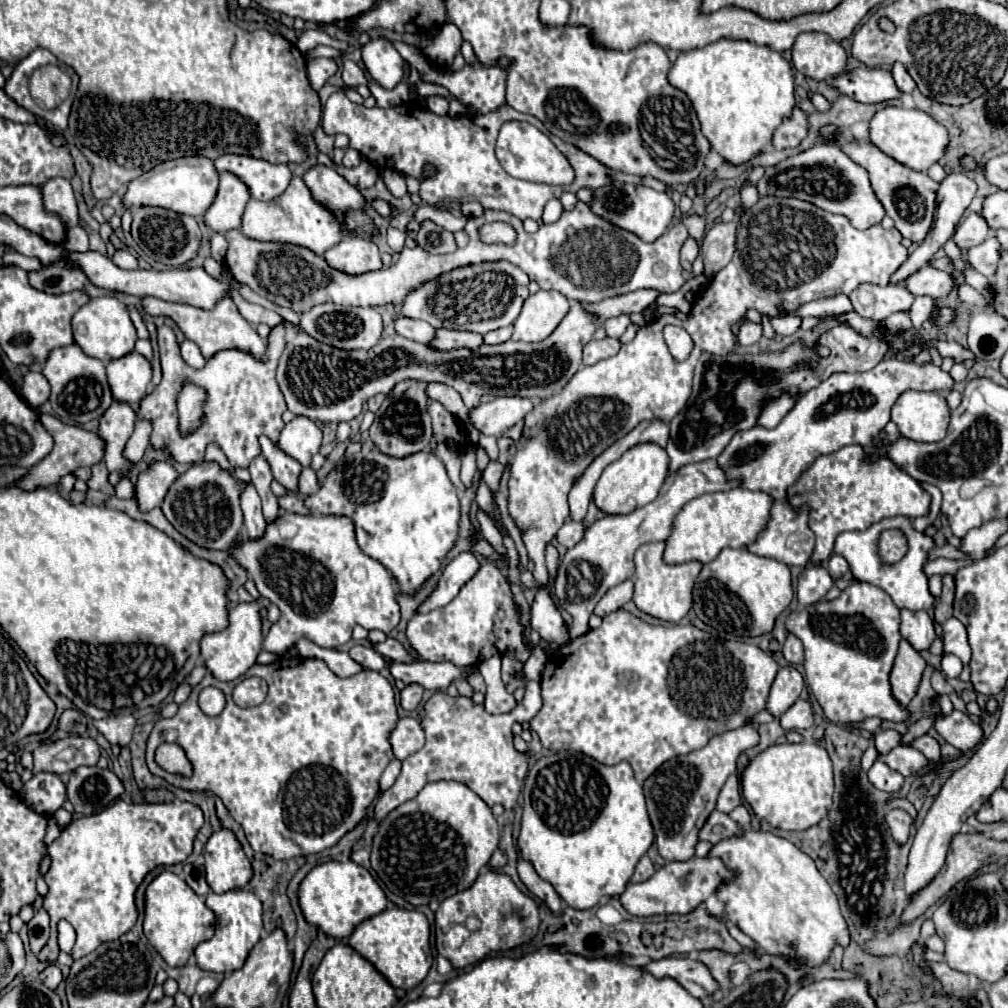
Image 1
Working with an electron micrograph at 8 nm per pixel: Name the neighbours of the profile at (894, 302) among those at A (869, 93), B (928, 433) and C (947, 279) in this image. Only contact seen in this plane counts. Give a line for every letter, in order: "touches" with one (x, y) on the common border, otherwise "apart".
A: apart
B: apart
C: touches (909, 290)

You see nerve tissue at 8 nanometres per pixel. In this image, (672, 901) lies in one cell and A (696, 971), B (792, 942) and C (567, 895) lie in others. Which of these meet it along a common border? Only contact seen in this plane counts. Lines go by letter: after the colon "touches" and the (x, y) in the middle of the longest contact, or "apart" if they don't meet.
A: apart
B: touches (727, 867)
C: touches (623, 890)

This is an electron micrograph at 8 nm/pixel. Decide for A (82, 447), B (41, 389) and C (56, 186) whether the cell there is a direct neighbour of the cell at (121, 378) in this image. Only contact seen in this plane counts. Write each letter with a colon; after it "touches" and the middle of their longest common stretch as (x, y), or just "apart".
A: apart
B: apart
C: apart

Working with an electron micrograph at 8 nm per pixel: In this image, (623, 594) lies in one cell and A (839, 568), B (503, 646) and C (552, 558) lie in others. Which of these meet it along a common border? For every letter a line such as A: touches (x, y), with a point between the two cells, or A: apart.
A: apart
B: apart
C: apart

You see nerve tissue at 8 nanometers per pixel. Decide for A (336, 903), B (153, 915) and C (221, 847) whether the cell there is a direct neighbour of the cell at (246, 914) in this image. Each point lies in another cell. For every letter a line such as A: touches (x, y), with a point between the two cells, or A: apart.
A: apart
B: touches (213, 930)
C: touches (226, 891)

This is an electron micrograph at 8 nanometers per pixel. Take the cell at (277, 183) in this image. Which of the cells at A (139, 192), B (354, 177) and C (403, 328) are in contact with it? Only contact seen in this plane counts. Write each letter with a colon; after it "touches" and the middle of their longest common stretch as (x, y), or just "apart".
A: touches (215, 167)
B: apart
C: apart

